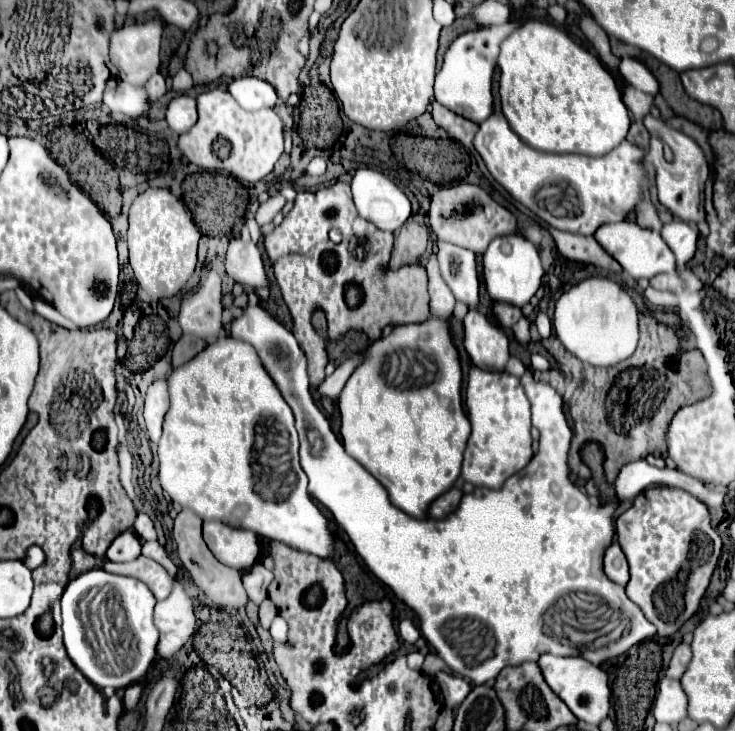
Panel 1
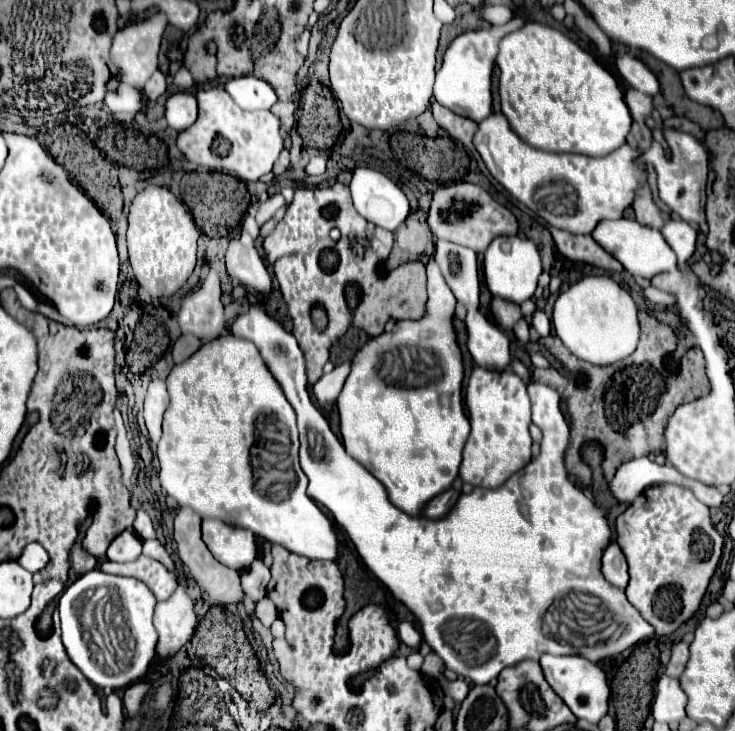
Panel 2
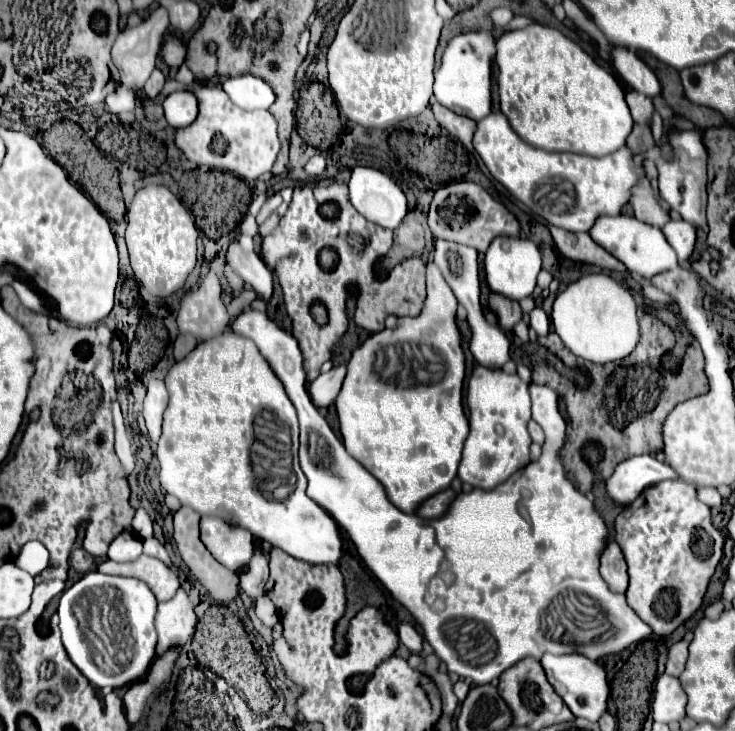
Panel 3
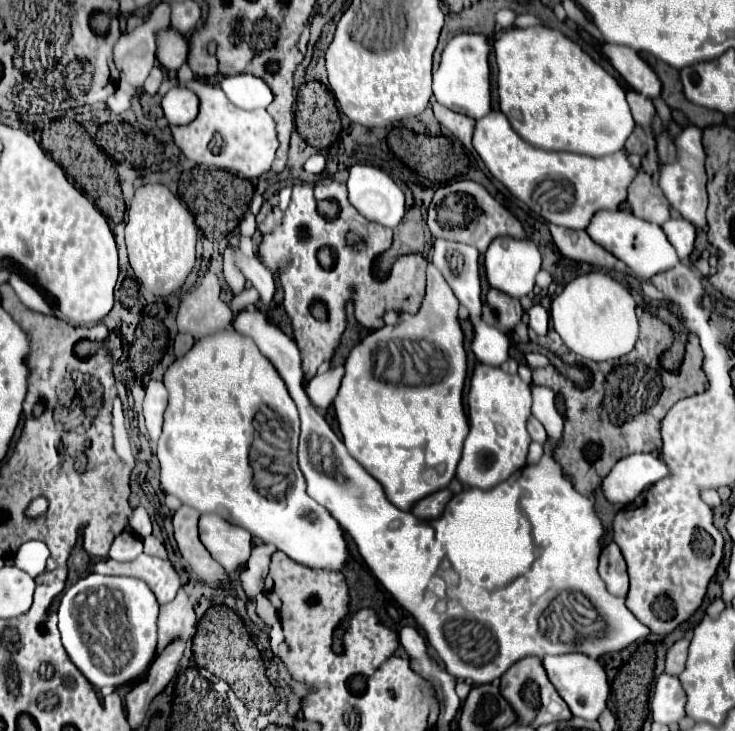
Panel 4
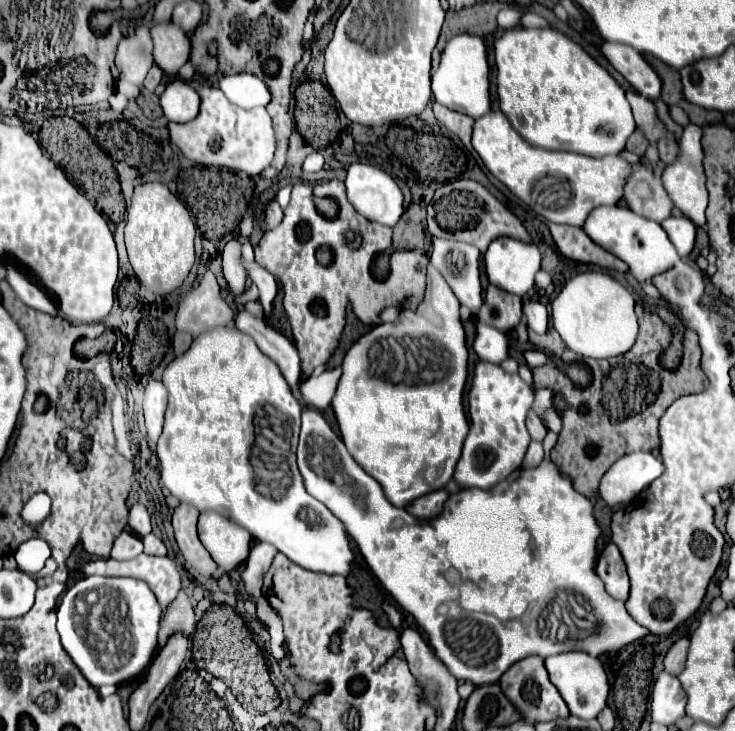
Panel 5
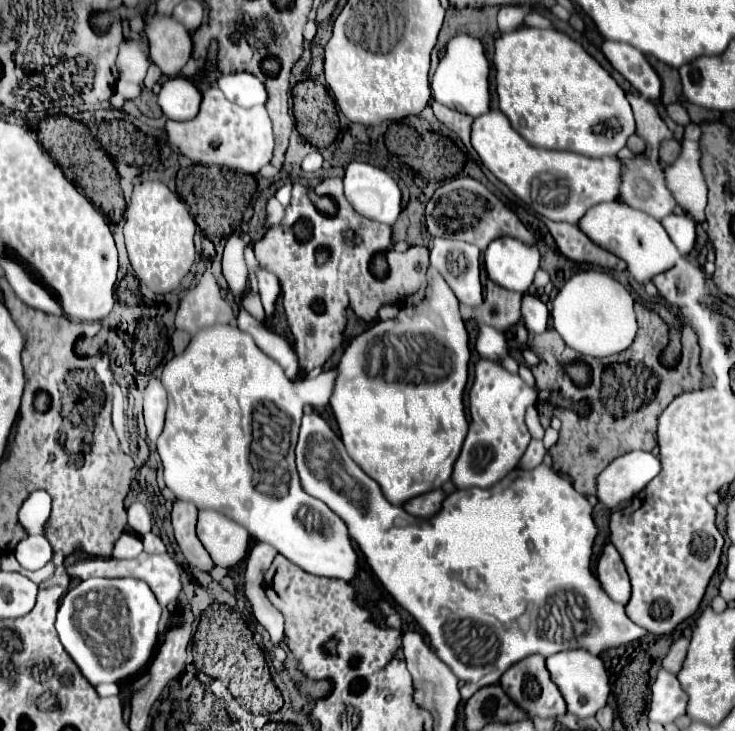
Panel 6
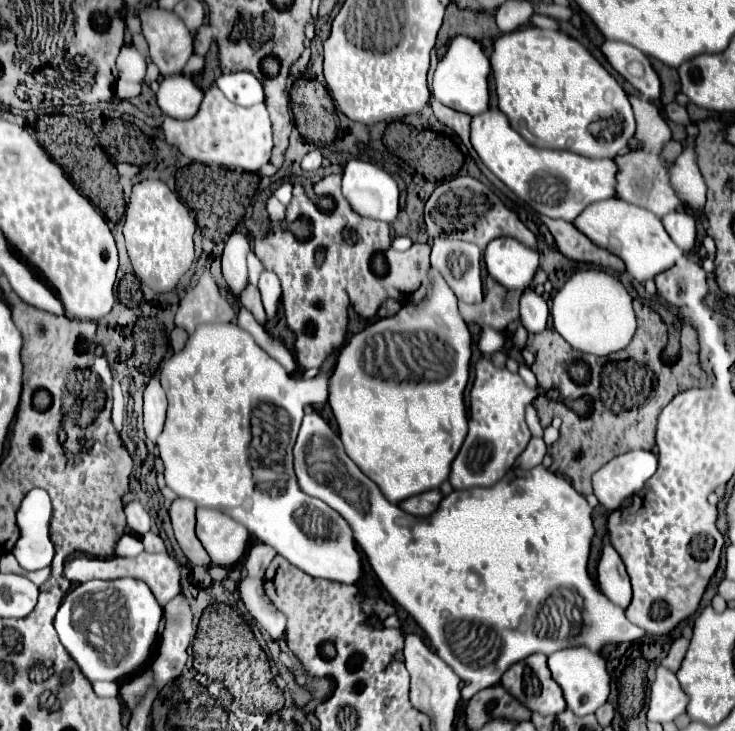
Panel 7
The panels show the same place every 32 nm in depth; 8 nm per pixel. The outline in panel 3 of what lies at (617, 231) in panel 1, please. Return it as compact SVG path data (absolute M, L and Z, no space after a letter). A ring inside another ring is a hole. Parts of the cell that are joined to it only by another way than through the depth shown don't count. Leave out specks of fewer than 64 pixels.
M624 214L616 216L616 218L604 216L604 218L600 218L600 222L596 222L592 226L590 236L600 246L604 246L606 252L616 256L628 268L628 272L634 274L634 276L650 280L652 276L660 274L660 272L666 272L666 270L674 270L678 266L676 252L666 242L660 228L648 226L648 224L644 224L644 222L640 222L640 220L632 218L632 216L624 216Z

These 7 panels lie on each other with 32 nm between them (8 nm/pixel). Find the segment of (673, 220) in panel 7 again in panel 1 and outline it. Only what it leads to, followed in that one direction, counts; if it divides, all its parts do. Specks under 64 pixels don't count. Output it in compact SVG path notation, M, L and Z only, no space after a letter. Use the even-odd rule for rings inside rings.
M674 220L670 224L664 224L662 228L662 240L670 246L670 250L676 256L678 268L686 268L686 264L692 260L696 252L696 240L698 240L698 230L690 228L682 220Z

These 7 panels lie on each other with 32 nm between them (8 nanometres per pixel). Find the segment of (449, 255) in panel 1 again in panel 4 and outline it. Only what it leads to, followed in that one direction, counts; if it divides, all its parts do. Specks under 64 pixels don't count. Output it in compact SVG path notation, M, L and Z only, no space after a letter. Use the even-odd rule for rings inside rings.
M434 240L432 264L442 272L458 302L464 304L468 312L482 312L480 266L476 248L448 240Z

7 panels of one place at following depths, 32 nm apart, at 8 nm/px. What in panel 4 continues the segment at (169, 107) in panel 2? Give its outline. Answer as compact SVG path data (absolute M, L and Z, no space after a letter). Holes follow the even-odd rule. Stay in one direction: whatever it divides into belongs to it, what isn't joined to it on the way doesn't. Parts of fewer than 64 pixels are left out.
M172 88L162 98L164 116L172 126L190 124L198 114L198 98L194 92L186 88Z

